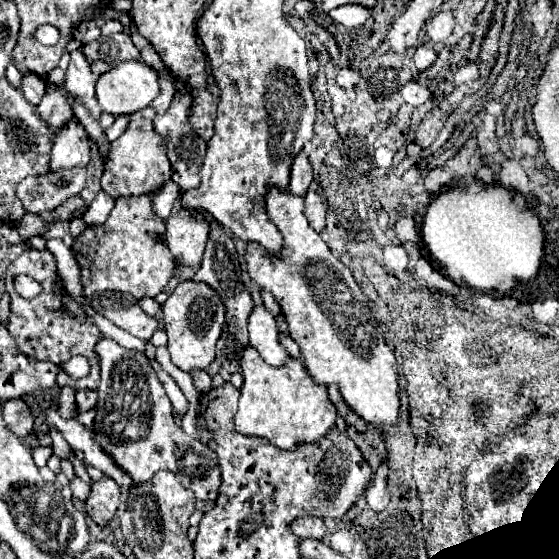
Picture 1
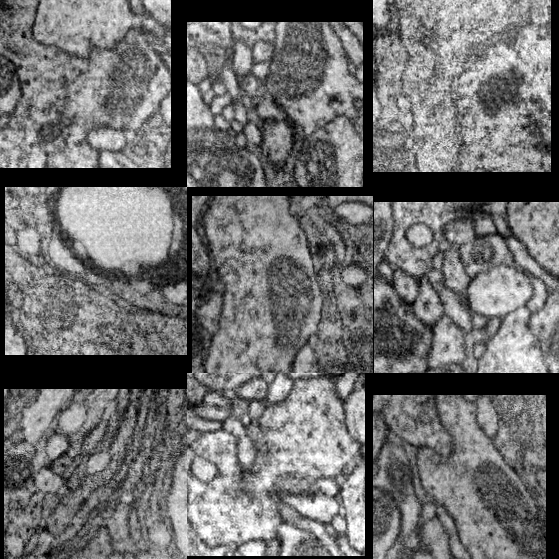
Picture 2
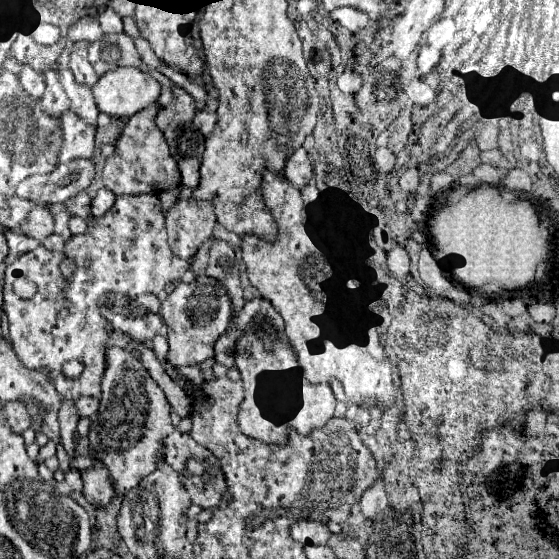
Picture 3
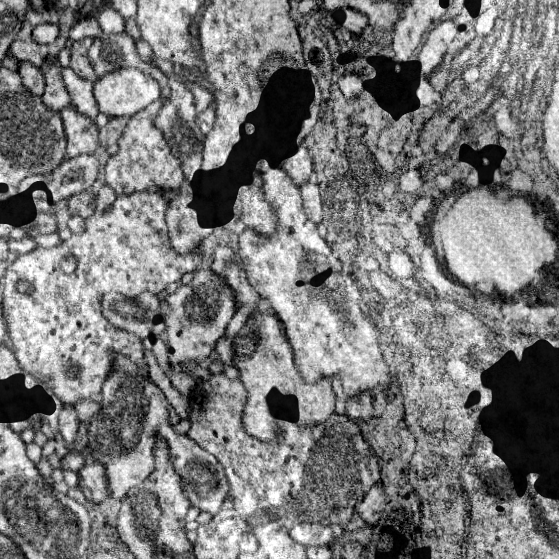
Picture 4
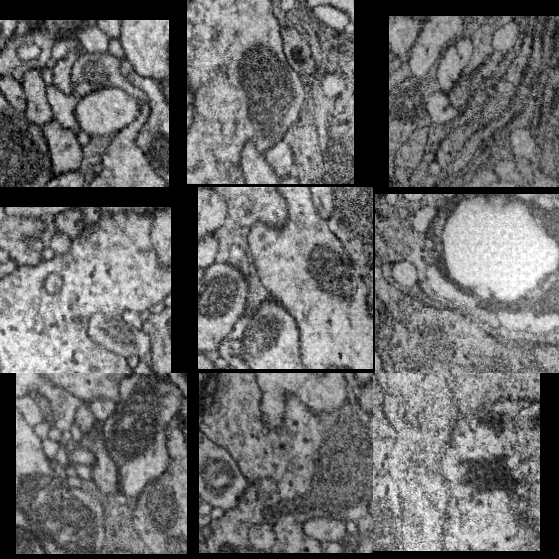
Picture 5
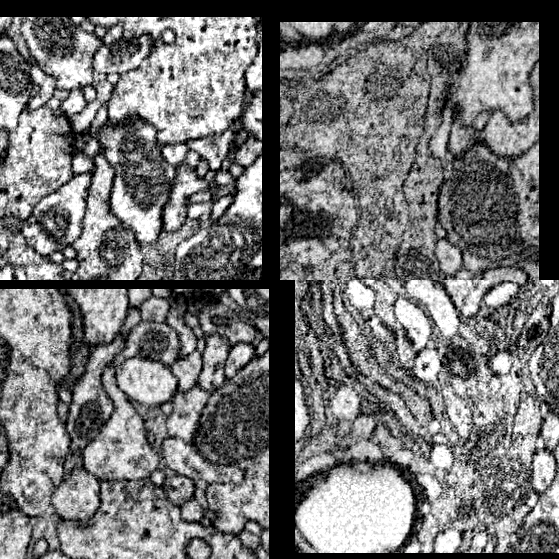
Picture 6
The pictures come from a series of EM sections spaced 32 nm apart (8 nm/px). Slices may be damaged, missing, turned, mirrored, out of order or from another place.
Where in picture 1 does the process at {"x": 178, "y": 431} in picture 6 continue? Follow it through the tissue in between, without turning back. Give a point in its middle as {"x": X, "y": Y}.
{"x": 70, "y": 151}

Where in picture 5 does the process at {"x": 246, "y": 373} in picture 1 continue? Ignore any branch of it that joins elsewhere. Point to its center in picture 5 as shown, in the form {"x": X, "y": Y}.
{"x": 271, "y": 347}

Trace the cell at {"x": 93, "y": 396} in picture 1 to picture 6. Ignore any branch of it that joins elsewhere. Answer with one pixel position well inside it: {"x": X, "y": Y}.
{"x": 175, "y": 154}

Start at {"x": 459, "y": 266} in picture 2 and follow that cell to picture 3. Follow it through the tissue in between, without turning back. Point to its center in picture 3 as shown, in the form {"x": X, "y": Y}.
{"x": 80, "y": 66}

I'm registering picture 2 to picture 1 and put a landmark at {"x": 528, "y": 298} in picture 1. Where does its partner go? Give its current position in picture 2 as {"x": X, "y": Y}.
{"x": 160, "y": 280}

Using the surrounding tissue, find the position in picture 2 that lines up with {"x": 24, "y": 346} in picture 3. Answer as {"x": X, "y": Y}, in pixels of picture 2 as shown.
{"x": 203, "y": 528}

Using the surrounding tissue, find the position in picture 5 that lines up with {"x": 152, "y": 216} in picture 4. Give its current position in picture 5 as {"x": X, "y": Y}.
{"x": 136, "y": 236}

